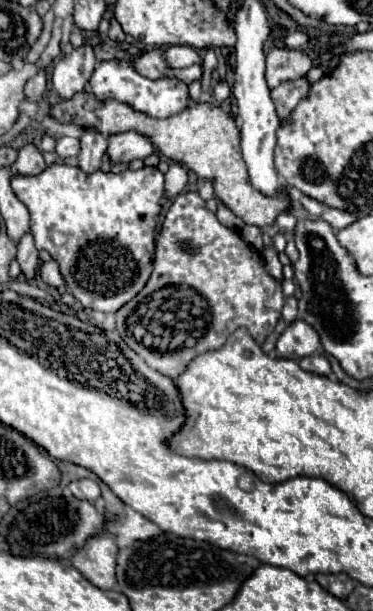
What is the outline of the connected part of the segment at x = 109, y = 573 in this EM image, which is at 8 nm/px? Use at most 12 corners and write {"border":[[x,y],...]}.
{"border":[[116,536],[90,538],[70,562],[94,586],[116,586]]}

